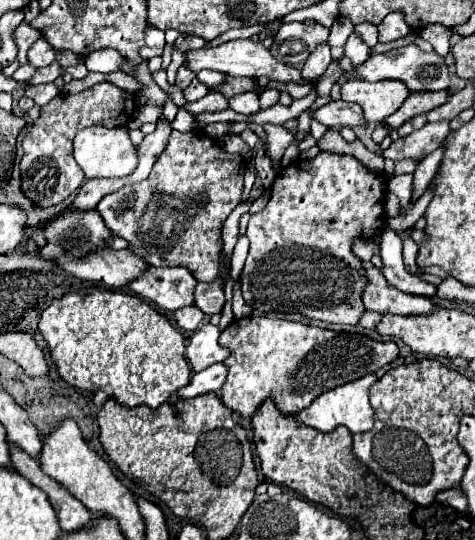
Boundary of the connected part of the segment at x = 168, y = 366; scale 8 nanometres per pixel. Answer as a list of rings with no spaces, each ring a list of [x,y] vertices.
[[[96,286],[90,288],[90,292],[82,298],[80,292],[68,292],[62,298],[52,300],[52,304],[42,312],[38,328],[48,342],[50,354],[58,366],[58,374],[68,384],[90,392],[100,388],[120,404],[146,404],[150,408],[158,408],[190,380],[190,366],[184,358],[184,336],[168,322],[166,316],[156,312],[138,296],[116,290],[100,290]]]

